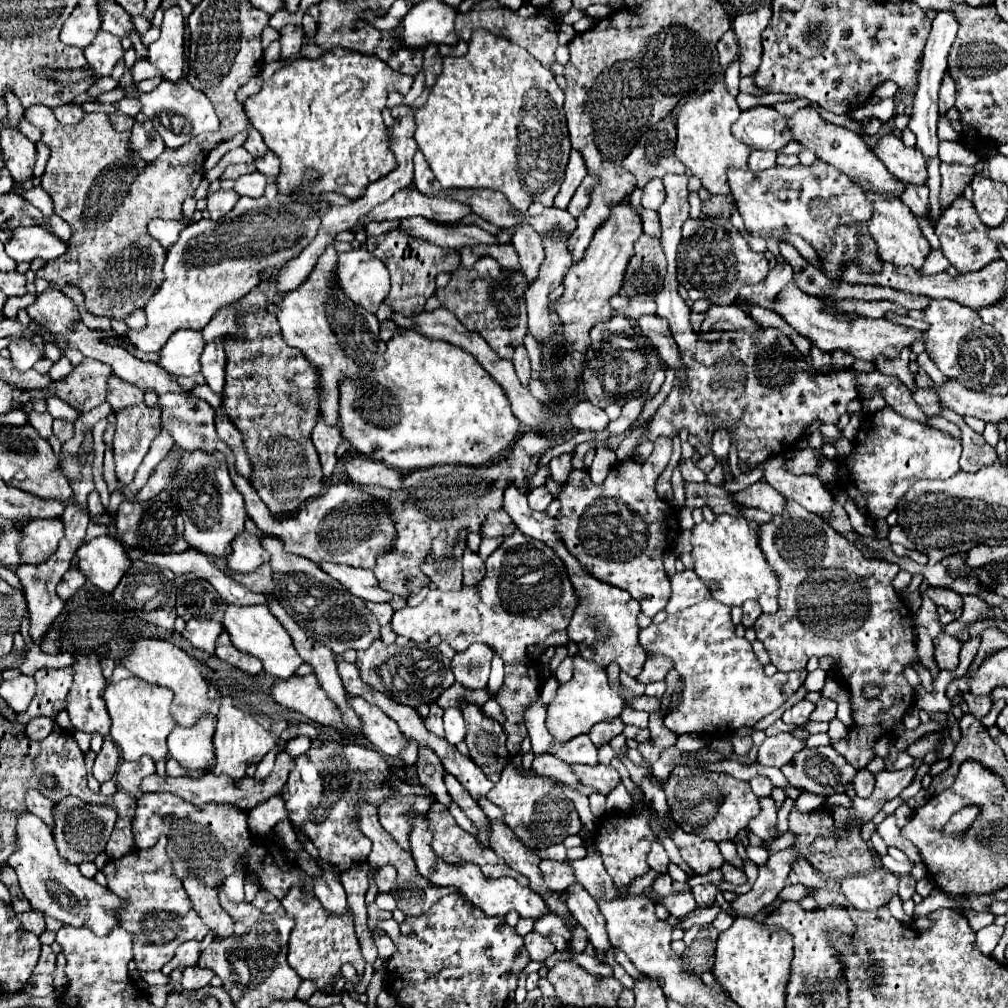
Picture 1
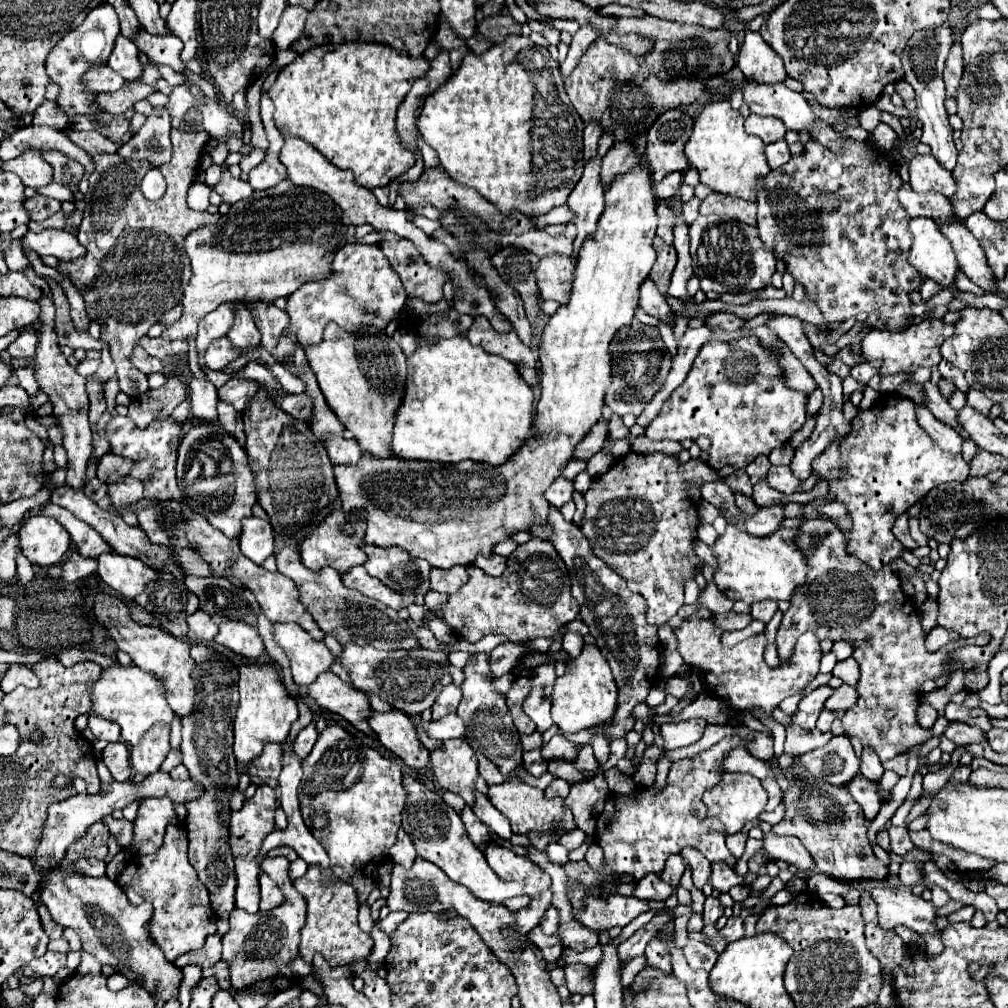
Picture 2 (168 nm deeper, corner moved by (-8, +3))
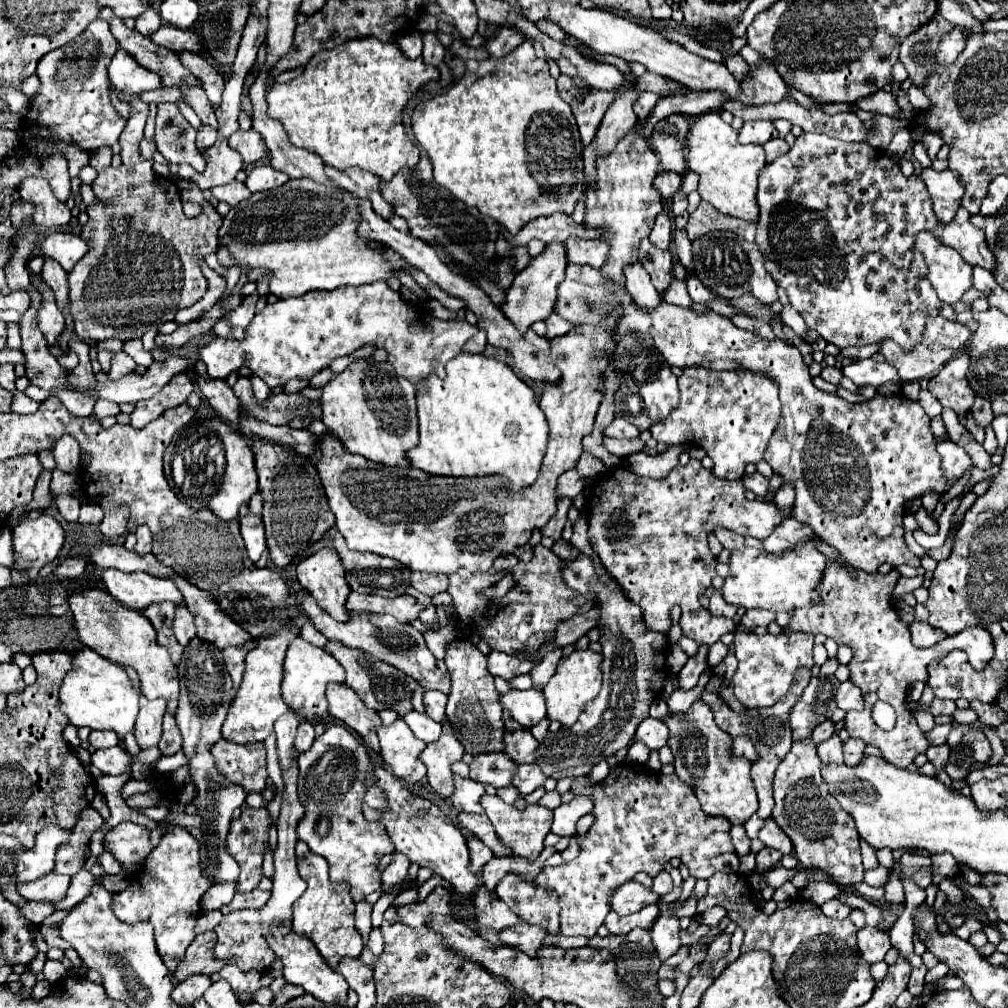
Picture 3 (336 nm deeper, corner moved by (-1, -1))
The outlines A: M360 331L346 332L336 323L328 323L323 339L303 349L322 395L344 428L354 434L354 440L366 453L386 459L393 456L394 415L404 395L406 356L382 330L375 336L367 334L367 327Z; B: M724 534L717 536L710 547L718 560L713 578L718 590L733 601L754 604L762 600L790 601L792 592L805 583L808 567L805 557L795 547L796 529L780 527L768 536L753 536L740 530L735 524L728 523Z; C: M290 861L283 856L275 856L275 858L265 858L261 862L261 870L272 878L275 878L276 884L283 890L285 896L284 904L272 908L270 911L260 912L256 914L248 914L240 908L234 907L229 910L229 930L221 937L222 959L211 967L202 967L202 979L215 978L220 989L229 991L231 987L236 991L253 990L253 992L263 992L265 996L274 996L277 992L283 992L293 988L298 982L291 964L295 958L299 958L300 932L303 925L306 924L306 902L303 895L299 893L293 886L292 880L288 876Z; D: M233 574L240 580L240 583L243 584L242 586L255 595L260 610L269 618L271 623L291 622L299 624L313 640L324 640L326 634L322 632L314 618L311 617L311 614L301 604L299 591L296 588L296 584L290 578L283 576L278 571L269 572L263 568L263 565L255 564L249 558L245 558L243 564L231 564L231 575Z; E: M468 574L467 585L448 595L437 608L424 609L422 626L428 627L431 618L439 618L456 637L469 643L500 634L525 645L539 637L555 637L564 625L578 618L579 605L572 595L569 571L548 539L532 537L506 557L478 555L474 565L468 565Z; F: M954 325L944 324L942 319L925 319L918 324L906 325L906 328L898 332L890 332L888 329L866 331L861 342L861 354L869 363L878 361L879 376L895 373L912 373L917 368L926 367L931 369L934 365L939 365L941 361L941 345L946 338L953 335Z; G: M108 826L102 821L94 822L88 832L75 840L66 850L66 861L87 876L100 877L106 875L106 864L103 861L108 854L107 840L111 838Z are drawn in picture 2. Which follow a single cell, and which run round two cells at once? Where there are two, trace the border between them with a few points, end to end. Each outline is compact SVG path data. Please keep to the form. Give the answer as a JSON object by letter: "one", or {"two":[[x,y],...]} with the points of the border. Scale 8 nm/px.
{"A":"one","B":"one","C":{"two":[[221,959],[229,968],[229,980],[232,986]]},"D":"one","E":{"two":[[506,557],[505,567],[497,576],[488,575],[474,565]]},"F":"one","G":{"two":[[102,860],[94,857],[80,858],[72,865]]}}

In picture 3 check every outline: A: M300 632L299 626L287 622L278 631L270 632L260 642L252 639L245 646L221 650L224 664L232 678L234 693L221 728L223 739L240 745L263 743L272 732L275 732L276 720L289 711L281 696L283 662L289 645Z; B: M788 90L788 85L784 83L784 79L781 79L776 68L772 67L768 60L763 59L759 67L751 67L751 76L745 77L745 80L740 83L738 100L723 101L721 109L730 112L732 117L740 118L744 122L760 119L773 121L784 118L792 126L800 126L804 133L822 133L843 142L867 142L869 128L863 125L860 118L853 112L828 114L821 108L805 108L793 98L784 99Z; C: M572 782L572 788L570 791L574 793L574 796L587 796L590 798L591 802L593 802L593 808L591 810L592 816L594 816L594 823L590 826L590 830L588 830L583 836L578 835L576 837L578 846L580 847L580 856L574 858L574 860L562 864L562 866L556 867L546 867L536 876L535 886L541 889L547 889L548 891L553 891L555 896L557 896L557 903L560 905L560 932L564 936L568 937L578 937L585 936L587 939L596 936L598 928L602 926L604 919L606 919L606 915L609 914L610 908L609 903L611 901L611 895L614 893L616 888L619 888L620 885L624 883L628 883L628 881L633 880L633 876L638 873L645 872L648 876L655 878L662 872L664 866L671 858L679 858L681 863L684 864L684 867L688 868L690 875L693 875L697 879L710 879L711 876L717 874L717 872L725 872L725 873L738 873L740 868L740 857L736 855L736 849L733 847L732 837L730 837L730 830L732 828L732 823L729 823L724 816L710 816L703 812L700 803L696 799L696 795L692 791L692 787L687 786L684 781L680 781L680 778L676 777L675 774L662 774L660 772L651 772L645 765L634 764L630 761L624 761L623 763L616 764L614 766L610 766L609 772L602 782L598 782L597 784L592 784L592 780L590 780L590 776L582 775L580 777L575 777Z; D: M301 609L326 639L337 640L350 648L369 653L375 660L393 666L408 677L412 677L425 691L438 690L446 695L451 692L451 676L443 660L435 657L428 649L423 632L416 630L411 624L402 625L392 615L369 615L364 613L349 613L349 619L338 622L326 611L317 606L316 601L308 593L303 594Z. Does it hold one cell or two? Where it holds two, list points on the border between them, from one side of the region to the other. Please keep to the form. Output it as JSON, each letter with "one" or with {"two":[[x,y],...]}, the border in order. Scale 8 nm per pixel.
{"A":{"two":[[257,642],[244,657],[241,680],[234,694]]},"B":{"two":[[737,100],[747,106],[768,102],[776,103],[784,100]]},"C":"one","D":"one"}

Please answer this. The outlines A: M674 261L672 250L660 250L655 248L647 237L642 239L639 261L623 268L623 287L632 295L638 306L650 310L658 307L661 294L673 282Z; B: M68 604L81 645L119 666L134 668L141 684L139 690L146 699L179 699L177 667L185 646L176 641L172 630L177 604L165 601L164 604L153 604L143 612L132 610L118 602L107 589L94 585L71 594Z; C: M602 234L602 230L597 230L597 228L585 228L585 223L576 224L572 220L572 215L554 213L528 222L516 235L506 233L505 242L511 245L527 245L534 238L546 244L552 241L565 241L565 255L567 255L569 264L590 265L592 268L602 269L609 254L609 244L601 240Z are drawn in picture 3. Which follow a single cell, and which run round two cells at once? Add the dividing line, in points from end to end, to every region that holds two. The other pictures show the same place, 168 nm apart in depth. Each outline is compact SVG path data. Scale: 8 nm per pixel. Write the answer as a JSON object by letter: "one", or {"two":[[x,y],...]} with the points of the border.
{"A":{"two":[[639,261],[648,274],[651,284],[660,294]]},"B":{"two":[[142,612],[154,628],[156,640],[167,650],[171,662],[176,667]]},"C":{"two":[[600,239],[580,238],[571,235],[565,241]]}}

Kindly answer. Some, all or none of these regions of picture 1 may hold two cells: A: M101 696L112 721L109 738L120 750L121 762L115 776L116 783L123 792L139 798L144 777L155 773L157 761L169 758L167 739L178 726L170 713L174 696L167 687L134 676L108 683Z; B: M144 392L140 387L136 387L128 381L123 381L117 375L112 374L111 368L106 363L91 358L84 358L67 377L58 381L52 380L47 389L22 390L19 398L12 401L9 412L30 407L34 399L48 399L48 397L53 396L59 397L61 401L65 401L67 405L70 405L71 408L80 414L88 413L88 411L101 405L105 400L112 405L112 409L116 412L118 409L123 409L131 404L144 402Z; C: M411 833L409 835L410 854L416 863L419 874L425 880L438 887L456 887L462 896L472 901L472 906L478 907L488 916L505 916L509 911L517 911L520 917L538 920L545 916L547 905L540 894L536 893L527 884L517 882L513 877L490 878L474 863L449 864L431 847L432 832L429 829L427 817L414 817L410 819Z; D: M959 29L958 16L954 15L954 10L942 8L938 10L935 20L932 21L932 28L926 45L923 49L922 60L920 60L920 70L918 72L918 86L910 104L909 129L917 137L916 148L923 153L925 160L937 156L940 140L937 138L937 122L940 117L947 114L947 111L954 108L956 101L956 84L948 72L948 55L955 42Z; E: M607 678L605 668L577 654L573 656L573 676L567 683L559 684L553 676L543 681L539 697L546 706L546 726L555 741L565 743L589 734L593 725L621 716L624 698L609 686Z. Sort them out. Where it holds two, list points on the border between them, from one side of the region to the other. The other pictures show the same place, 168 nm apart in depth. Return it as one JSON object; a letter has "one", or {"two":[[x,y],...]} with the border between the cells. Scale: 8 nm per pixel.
{"A":{"two":[[121,761],[130,761],[141,755],[149,755],[156,761]]},"B":{"two":[[112,374],[107,379],[106,399]]},"C":"one","D":{"two":[[947,72],[942,76],[937,91],[937,110],[940,116]]},"E":{"two":[[560,684],[555,689],[555,693],[548,706]]}}

